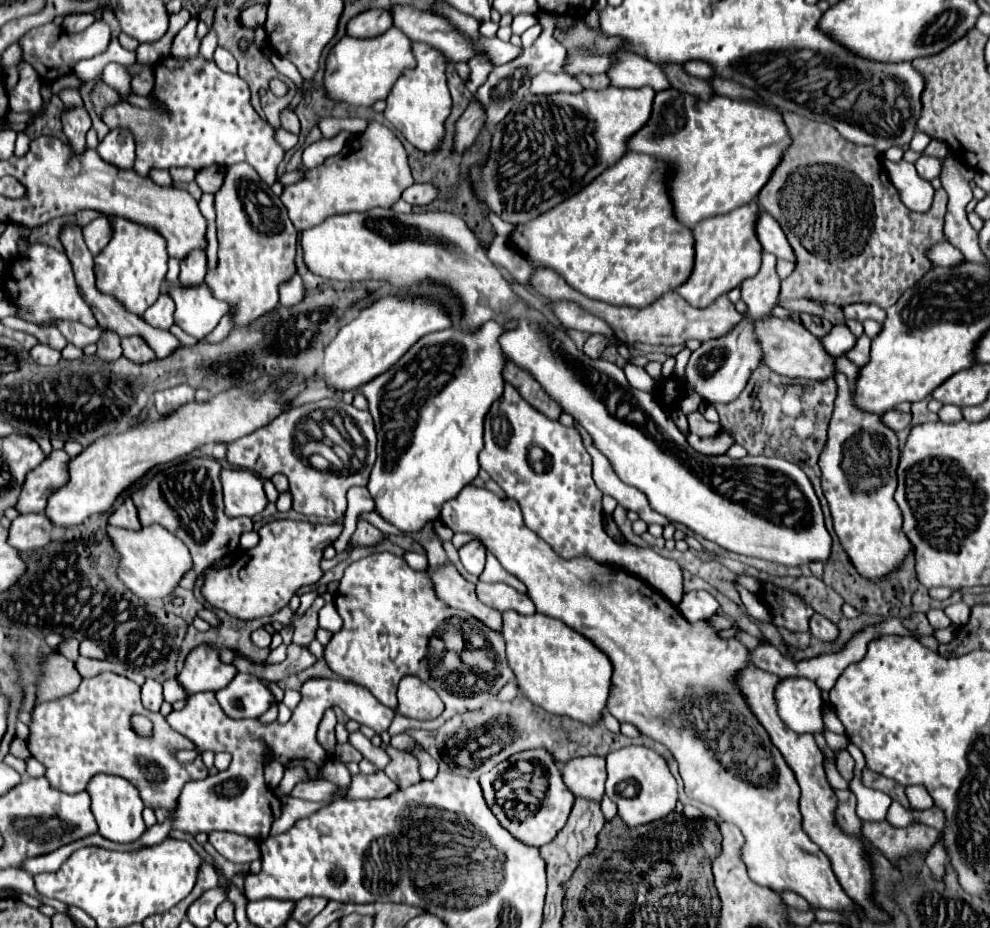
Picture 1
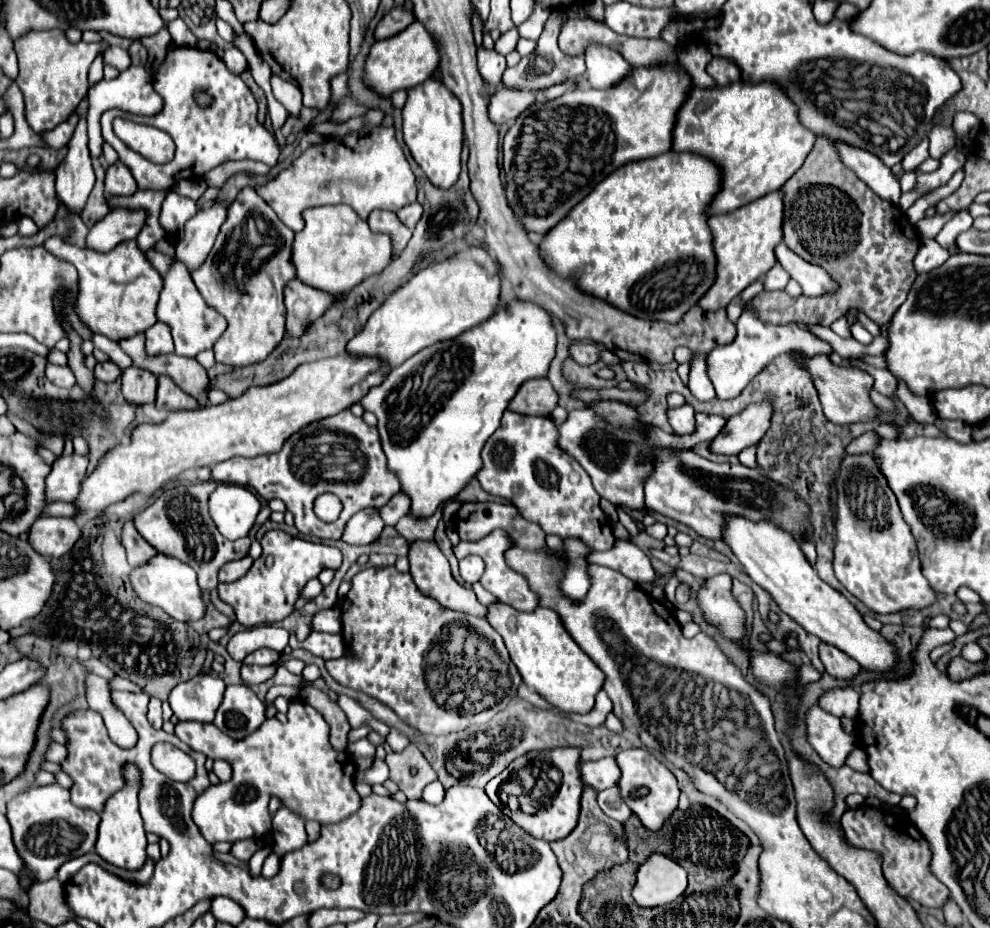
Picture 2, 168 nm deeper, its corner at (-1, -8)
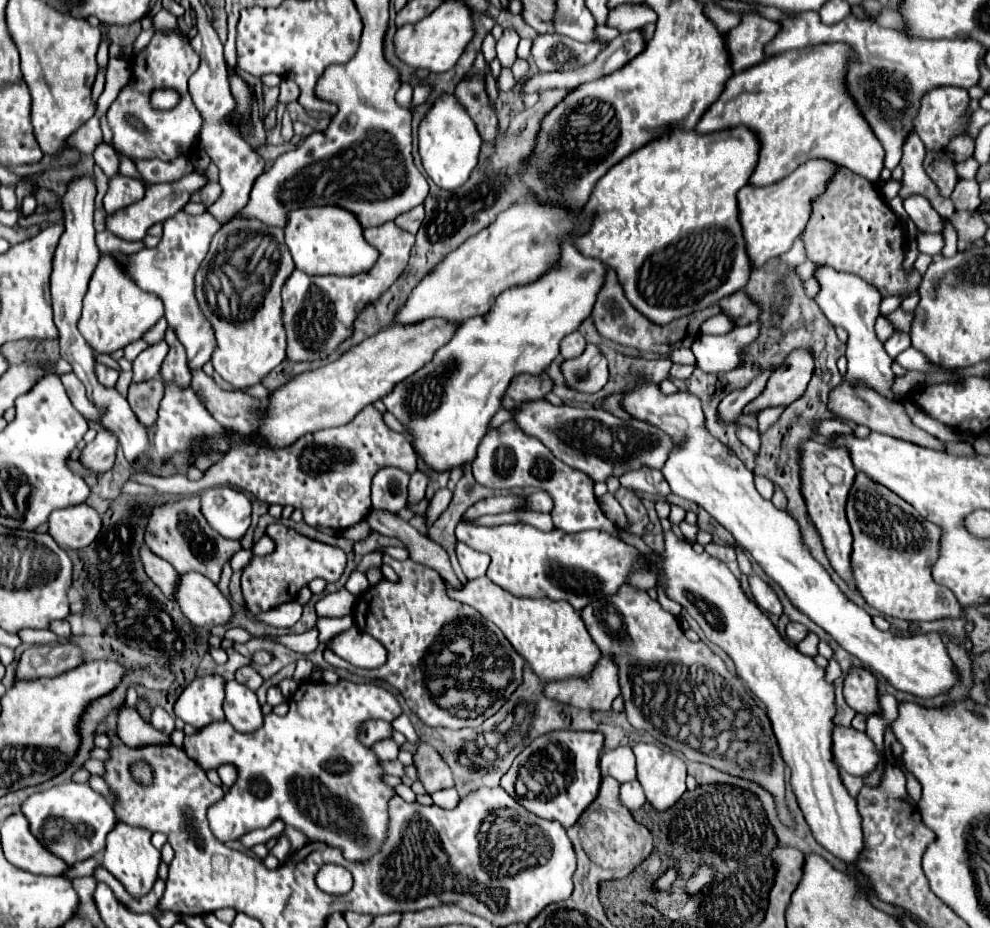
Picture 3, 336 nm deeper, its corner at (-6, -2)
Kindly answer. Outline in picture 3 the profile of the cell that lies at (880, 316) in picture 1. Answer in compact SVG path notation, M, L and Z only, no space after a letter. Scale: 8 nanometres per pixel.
M877 317L875 331L877 331L877 337L879 337L881 341L885 341L885 339L891 337L891 333L893 333L893 325L889 323L889 319L885 319L885 317Z

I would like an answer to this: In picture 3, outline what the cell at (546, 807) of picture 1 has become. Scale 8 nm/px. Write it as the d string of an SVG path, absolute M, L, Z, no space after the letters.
M551 731L531 741L501 777L501 787L527 811L541 819L559 821L565 829L575 825L579 815L597 797L601 773L599 753L603 749L601 733Z

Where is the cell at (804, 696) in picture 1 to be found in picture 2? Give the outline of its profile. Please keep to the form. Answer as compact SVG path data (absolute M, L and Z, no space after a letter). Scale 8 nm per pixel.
M814 705L806 715L806 725L808 743L818 751L822 761L836 769L844 767L848 755L856 747L856 737L842 729L840 719Z

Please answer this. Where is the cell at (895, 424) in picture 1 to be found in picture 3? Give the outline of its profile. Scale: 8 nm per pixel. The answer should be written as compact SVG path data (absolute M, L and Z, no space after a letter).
M809 441L803 445L801 455L801 481L803 481L803 497L807 501L809 515L821 535L825 553L833 565L833 569L849 583L853 585L851 567L849 567L849 555L851 555L851 529L845 517L845 501L847 493L851 489L855 477L855 467L851 461L851 455L845 447L827 447L819 445L817 441Z

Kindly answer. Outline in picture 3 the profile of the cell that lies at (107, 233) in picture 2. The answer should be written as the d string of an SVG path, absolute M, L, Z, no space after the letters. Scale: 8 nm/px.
M191 173L175 183L159 183L159 185L151 185L147 187L145 191L145 197L137 203L131 203L129 207L121 209L121 211L115 211L113 215L107 217L107 231L111 231L113 235L125 239L125 241L141 241L147 233L147 229L155 223L163 223L165 219L169 219L171 215L175 215L187 201L189 201L189 195L197 189L201 189L203 185L207 183L205 177L197 175L197 173Z

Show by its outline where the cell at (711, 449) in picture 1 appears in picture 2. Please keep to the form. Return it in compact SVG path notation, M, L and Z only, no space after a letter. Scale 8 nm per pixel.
M762 399L758 403L748 405L744 411L732 415L722 429L720 437L710 443L714 453L720 455L738 455L748 445L758 443L772 419L772 401Z

